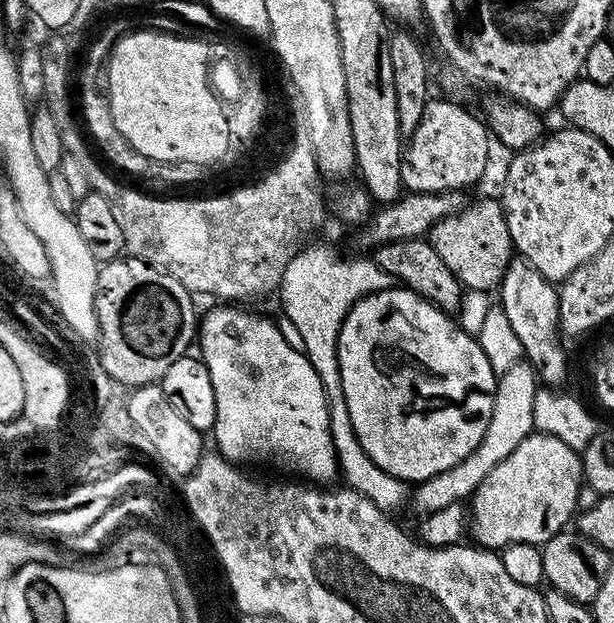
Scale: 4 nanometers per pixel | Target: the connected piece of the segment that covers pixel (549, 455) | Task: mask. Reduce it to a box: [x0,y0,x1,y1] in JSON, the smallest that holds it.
[471,434,583,550]

